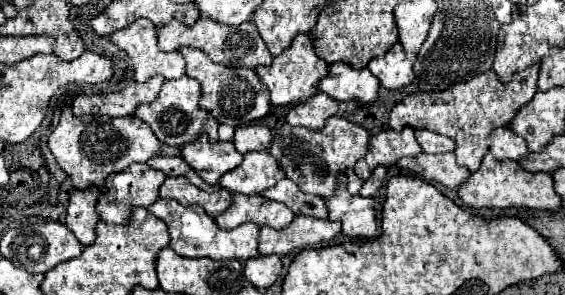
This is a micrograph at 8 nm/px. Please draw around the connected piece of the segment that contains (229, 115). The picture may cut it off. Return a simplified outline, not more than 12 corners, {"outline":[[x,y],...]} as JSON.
{"outline":[[179,47],[187,75],[201,83],[199,107],[241,127],[271,109],[251,67],[215,65]]}

